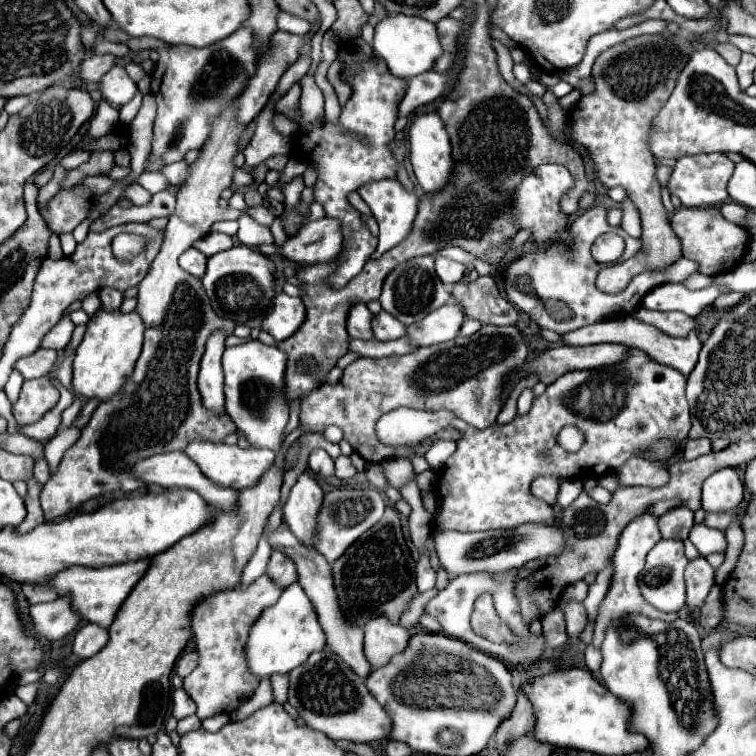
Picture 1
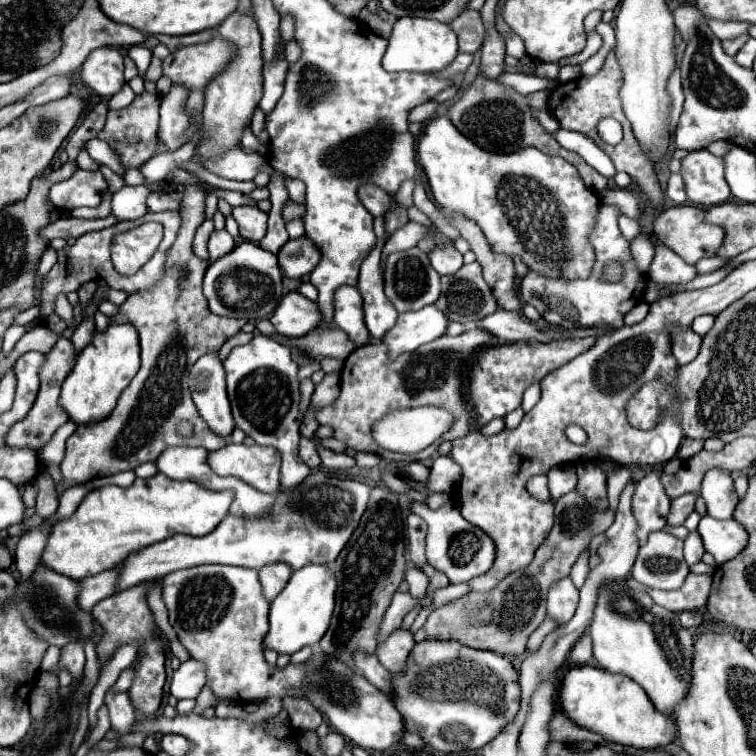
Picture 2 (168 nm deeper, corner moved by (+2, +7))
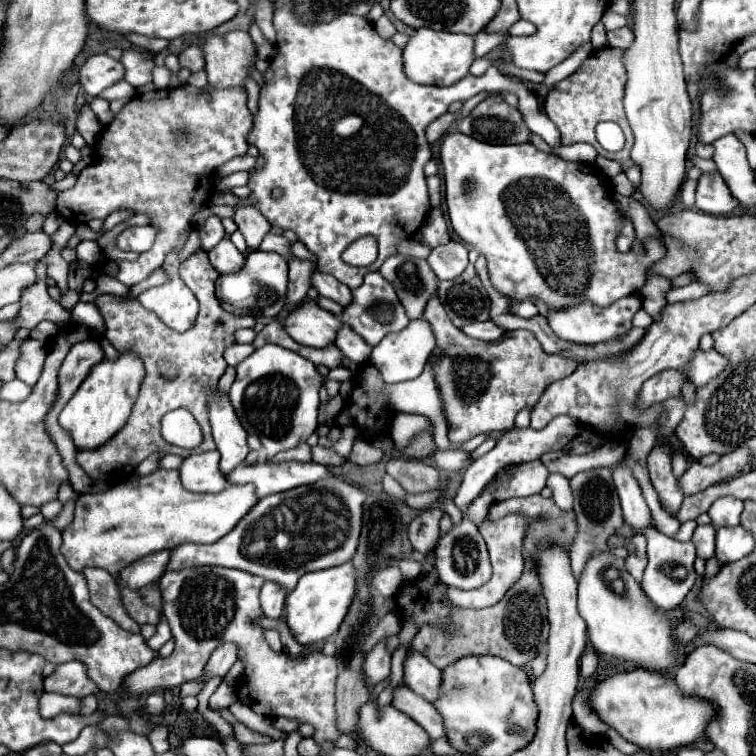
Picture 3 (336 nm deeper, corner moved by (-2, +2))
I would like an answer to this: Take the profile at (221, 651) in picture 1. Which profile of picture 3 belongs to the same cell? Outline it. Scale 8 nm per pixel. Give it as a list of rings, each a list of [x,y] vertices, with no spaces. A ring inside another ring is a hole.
[[[193,566],[165,572],[159,580],[159,588],[163,594],[163,612],[175,638],[175,650],[171,656],[157,658],[149,666],[131,672],[123,682],[123,690],[139,696],[197,680],[203,674],[209,654],[221,642],[235,642],[239,646],[239,658],[245,662],[241,676],[241,684],[245,688],[239,688],[239,692],[245,690],[249,694],[239,694],[239,700],[269,708],[258,709],[258,714],[273,718],[283,716],[311,724],[315,728],[315,740],[325,750],[331,750],[333,740],[339,738],[339,730],[335,726],[337,658],[325,656],[321,650],[293,658],[287,652],[273,652],[267,646],[263,628],[255,624],[255,618],[263,614],[259,606],[259,590],[263,582],[265,580],[255,574],[219,566]]]

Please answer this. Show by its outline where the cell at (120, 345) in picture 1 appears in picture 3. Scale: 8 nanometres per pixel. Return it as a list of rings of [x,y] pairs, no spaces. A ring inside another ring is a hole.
[[[121,352],[115,362],[105,358],[89,372],[85,382],[59,414],[59,426],[69,432],[77,450],[95,450],[125,426],[137,400],[143,374],[143,362],[133,352]]]

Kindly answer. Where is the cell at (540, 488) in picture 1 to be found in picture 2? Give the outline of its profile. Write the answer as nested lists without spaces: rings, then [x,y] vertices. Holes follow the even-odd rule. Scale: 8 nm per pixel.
[[[539,475],[539,477],[533,477],[531,481],[527,481],[527,491],[539,501],[551,501],[551,493],[549,493],[545,475]]]

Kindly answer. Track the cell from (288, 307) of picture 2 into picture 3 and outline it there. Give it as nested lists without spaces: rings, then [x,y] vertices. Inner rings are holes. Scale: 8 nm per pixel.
[[[303,302],[285,318],[283,326],[295,342],[313,348],[325,348],[335,342],[343,322],[331,312],[319,308],[317,302]]]

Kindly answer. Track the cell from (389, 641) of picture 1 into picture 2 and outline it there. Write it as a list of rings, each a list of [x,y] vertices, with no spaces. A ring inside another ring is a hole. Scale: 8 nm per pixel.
[[[395,629],[383,643],[377,645],[377,659],[387,671],[401,673],[405,669],[405,659],[413,645],[415,639],[409,629]]]

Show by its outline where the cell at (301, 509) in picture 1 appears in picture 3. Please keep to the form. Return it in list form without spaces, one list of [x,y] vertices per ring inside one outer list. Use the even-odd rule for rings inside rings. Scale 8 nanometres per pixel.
[[[265,344],[237,364],[237,378],[231,386],[229,400],[243,428],[259,436],[267,458],[271,458],[279,450],[295,448],[315,432],[319,424],[319,388],[323,382],[325,378],[311,360],[277,344]]]

